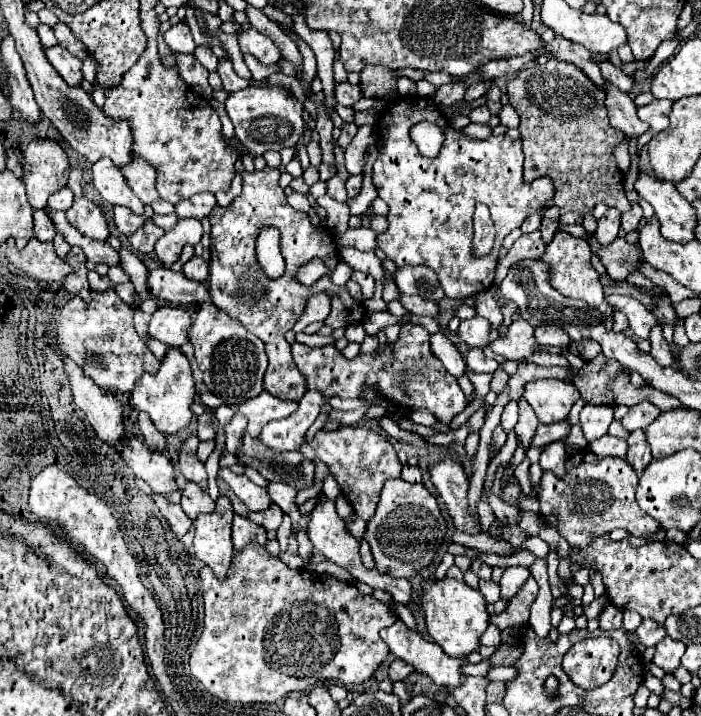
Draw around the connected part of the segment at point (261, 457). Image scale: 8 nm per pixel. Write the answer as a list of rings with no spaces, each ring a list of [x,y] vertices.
[[[247,432],[241,438],[241,446],[235,452],[235,458],[243,466],[253,466],[269,482],[293,484],[297,490],[313,484],[315,462],[307,460],[299,450],[279,452],[267,448],[259,438],[249,436]]]

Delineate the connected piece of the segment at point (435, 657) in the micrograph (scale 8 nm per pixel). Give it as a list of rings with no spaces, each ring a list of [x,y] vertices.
[[[399,618],[393,626],[383,628],[381,640],[389,646],[395,658],[409,662],[417,672],[427,674],[435,684],[459,684],[461,670],[459,666],[465,662],[461,658],[451,658],[443,652],[435,642],[427,642],[421,634],[409,630]]]

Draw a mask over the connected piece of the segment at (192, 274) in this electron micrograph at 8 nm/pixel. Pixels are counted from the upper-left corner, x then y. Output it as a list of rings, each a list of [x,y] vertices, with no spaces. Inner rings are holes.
[[[193,256],[193,258],[183,266],[183,274],[185,274],[189,280],[207,282],[207,276],[209,276],[209,264],[207,264],[205,258]]]

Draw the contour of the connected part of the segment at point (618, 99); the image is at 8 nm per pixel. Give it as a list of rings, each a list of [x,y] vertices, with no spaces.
[[[607,84],[607,100],[605,100],[605,104],[607,104],[611,126],[621,130],[627,138],[641,136],[643,132],[649,130],[649,126],[637,118],[637,108],[635,108],[631,96],[621,92],[613,84]]]

